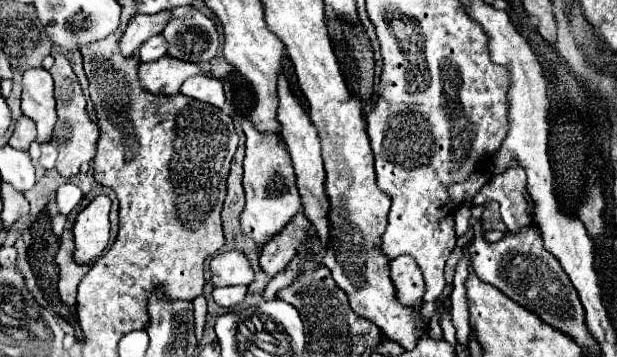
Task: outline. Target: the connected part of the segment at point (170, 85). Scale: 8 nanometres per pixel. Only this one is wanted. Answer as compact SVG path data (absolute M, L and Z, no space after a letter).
M163 56L155 62L145 62L139 68L141 86L153 94L177 94L181 84L193 74L207 74L199 64L185 62L173 56Z

